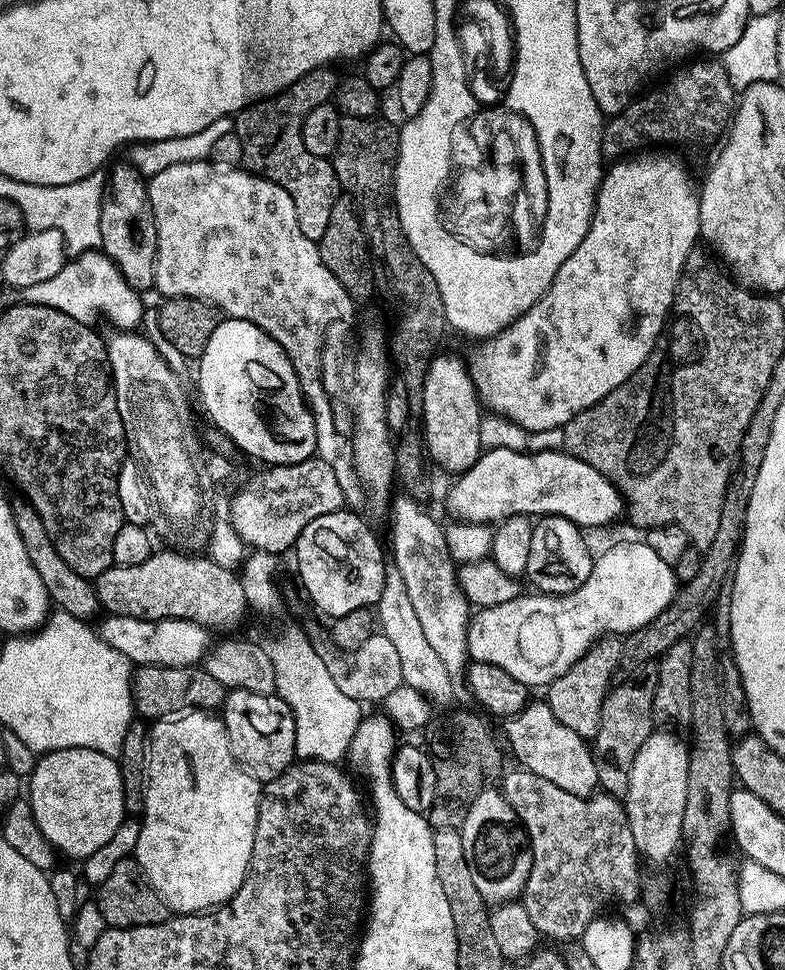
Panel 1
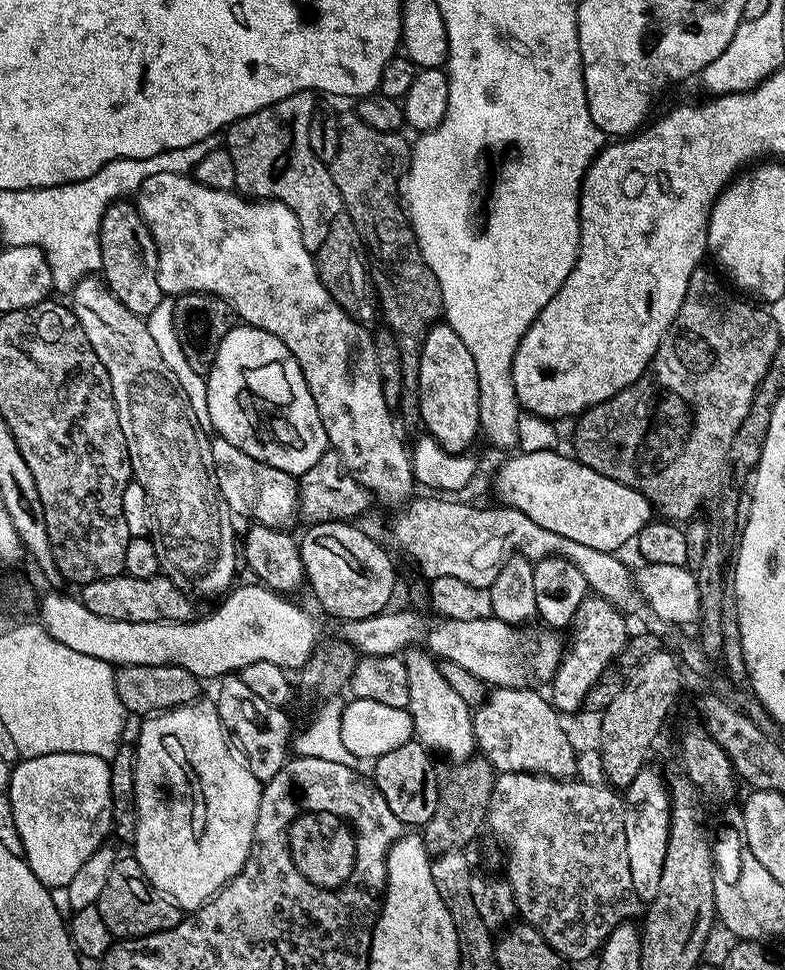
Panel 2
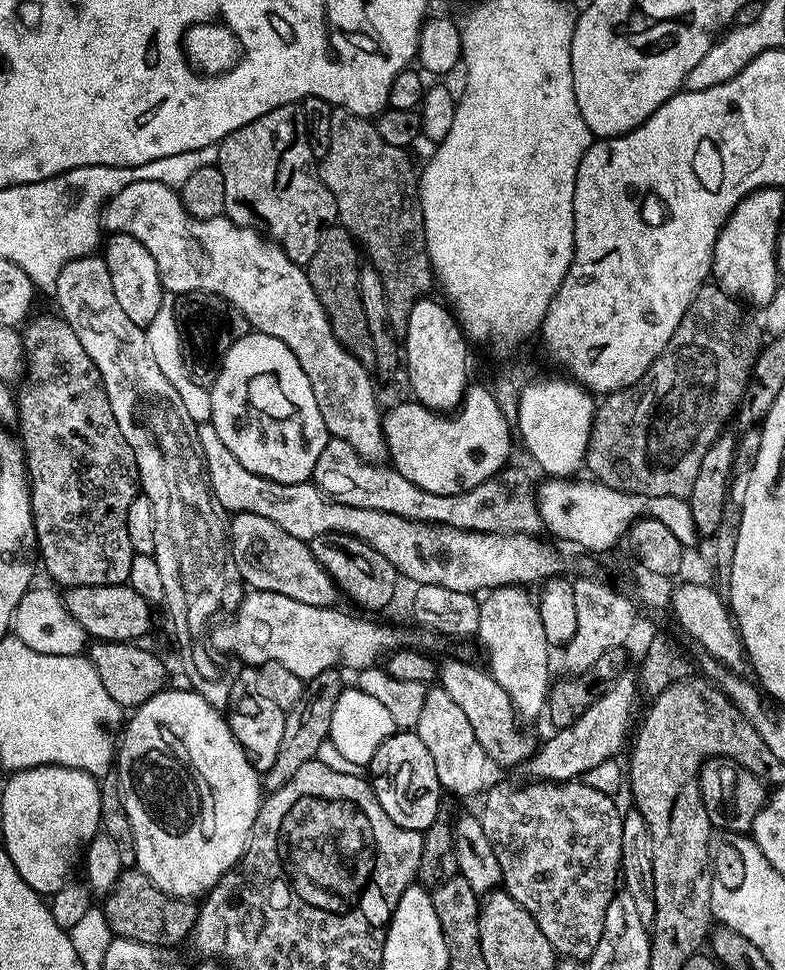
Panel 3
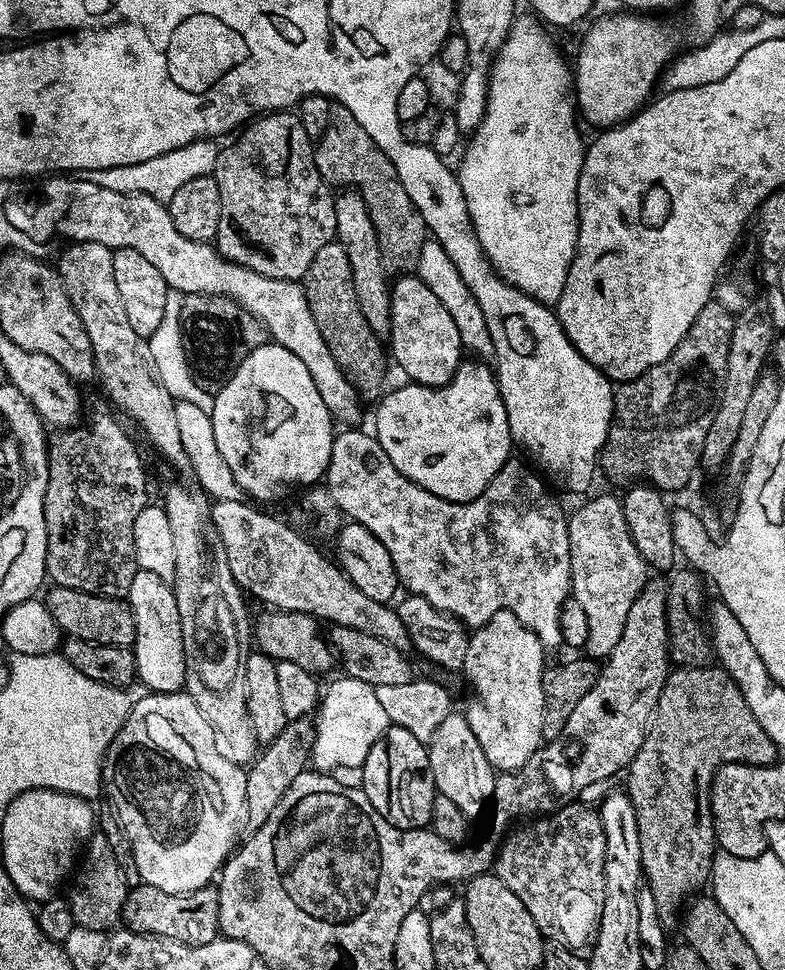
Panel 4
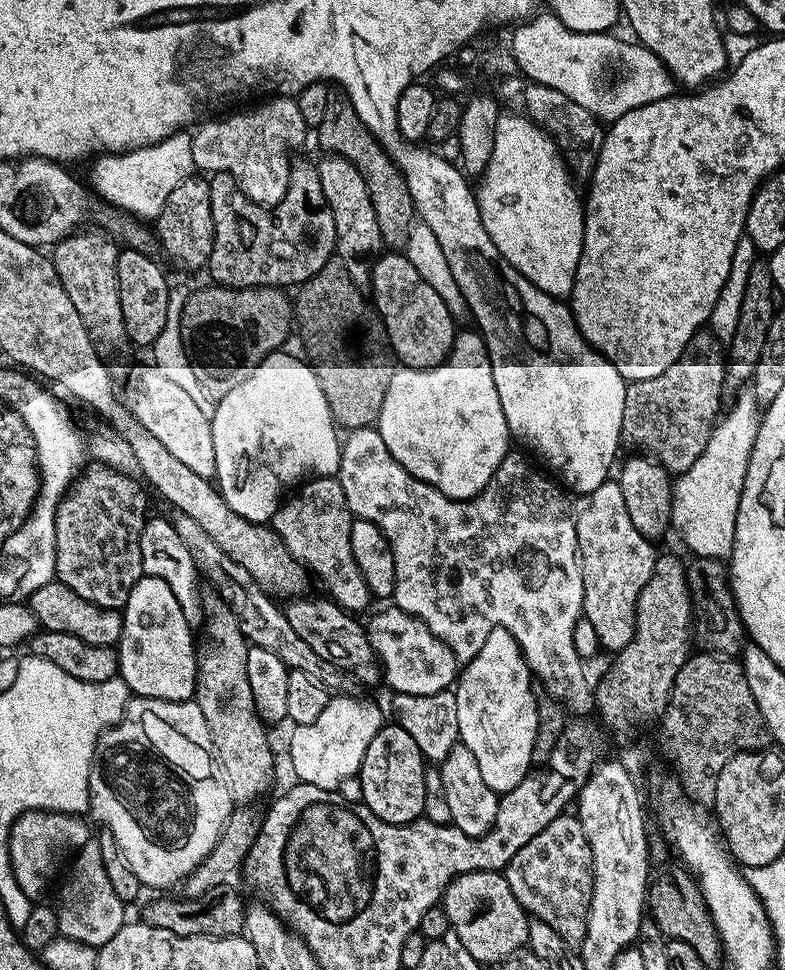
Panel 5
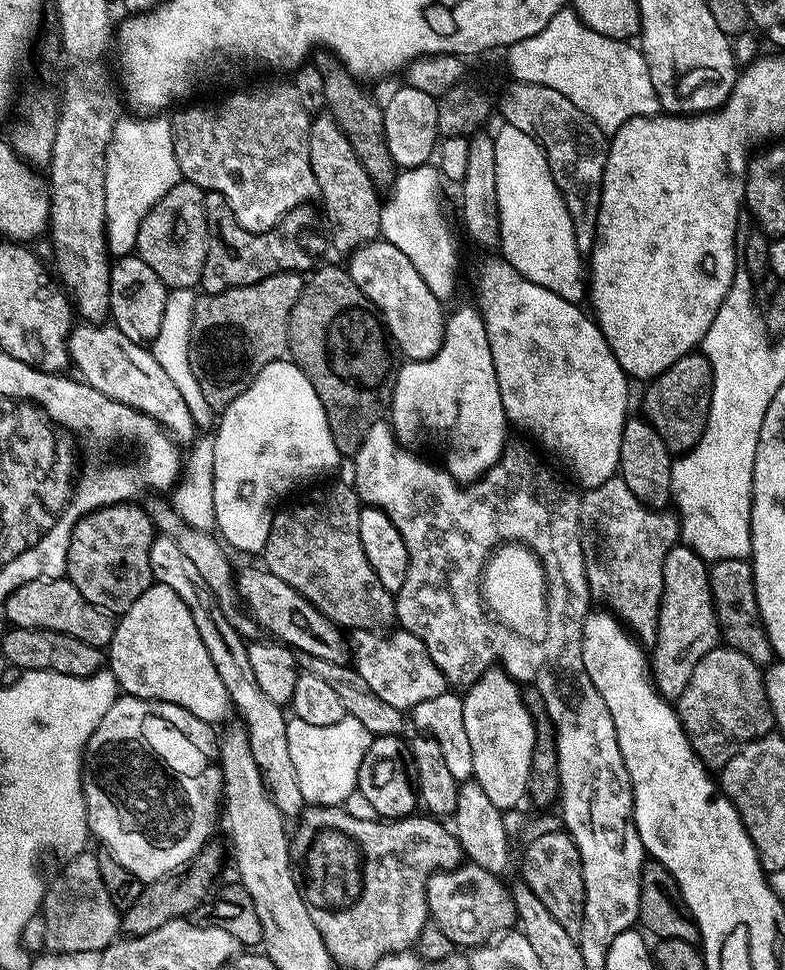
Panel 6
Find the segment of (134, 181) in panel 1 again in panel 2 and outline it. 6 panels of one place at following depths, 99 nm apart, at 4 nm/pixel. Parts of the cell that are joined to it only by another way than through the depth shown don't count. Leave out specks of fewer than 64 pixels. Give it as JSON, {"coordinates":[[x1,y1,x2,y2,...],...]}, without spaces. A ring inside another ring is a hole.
{"coordinates":[[121,198,106,210,100,227,100,253,102,279,118,302,135,316,149,316,162,298,158,286,158,254,152,231,140,217,135,203]]}

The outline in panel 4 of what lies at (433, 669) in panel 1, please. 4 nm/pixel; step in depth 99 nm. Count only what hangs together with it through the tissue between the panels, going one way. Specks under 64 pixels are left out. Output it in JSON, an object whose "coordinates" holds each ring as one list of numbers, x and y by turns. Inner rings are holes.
{"coordinates":[[449,714,445,718,427,745,430,770,434,774,437,793,450,798,450,802,454,802,462,814,476,818,483,808,485,811,489,807,495,797,497,773,486,754,482,754,482,746,478,746,478,738,474,738,474,730,470,730,467,715,456,715]]}

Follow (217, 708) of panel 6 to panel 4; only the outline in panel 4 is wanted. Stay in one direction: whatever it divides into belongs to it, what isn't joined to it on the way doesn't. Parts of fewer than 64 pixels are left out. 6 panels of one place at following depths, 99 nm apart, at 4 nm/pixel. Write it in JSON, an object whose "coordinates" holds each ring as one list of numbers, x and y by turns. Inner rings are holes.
{"coordinates":[[137,570,134,582,130,582,126,603,134,614,134,642,131,649,136,659,136,680,144,683,148,687,145,689,152,694,181,691,186,678,186,654,182,646,182,618,178,618,178,602,171,583,158,578,158,574,150,574,150,570]]}

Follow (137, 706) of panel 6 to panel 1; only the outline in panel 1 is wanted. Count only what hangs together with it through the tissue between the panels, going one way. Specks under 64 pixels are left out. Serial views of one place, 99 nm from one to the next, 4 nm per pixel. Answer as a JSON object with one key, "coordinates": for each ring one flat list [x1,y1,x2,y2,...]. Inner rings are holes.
{"coordinates":[[193,710,177,714,166,720,155,721,148,734,148,754,146,757,146,779,144,782,144,811,140,823,140,833,134,853,134,859,140,866,143,879,156,893,168,903,169,909,176,914,199,914,207,912,233,896,242,886,248,863,254,850,254,830,258,822,260,809,261,781,256,780,236,763,228,745,228,735,223,719,208,710]]}

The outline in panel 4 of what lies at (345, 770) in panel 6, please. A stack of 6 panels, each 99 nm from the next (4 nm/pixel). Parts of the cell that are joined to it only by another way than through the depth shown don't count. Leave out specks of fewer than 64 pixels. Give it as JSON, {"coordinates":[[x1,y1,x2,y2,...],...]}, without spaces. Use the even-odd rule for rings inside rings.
{"coordinates":[[341,677,325,687,318,706,315,744,310,761,317,771,331,772,338,766,363,767,370,748,390,726,375,689,361,679]]}

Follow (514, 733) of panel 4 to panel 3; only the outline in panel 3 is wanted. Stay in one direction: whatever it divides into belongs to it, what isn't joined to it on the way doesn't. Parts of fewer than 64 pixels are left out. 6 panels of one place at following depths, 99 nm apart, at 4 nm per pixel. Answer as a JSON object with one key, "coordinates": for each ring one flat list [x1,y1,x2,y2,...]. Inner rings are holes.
{"coordinates":[[508,584,505,588,491,589,480,600,480,617,474,633,475,639,480,639,480,644,484,647,484,656,488,659,486,670,494,678,494,682,498,682,498,686,502,686,502,690,506,690,506,694,510,694,513,709,521,717,536,716,539,712,541,715,545,711,550,687,550,679,548,680,550,645,546,638,546,630,542,630,542,618,537,601,533,597,531,600,524,592,527,591,515,584]]}

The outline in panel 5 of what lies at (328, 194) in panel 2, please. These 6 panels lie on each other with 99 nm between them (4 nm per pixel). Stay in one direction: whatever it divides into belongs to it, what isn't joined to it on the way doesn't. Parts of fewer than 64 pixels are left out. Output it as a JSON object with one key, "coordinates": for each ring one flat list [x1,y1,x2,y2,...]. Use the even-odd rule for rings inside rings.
{"coordinates":[[310,162,310,164,297,163,292,169,292,178,288,182,288,192,282,198,282,202,277,204,273,213,267,208,262,208,260,205,250,202,242,194,242,190,237,186,230,178,230,174,225,172,215,173,208,180,210,186,210,210,214,214,214,246,212,247,212,253,208,259,206,265,206,272,209,272,213,276,217,285,226,288,266,288,269,286,288,286,284,284,293,284,293,286,299,286,305,284,311,276,318,274,318,270,322,270,322,266,326,266,328,261,333,259,336,250,336,231,334,230,334,214,330,214,328,209,328,203,326,198,322,194,322,182,318,182,318,174,316,173,316,164]]}

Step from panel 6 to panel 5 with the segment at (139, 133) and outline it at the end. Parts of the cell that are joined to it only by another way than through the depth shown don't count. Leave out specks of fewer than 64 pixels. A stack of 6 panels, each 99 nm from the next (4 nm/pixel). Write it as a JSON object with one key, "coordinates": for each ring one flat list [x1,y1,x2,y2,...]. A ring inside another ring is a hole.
{"coordinates":[[187,131,175,132,162,142,145,148,134,148,131,152,117,155,107,164,107,159,95,161,92,168,92,184,96,192,105,200,105,205,127,215,135,216,141,222,155,221,156,215,166,206,174,186,193,175,196,163,192,153,192,138]]}

